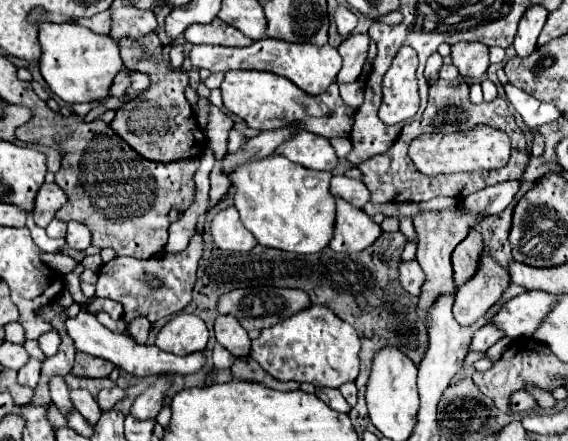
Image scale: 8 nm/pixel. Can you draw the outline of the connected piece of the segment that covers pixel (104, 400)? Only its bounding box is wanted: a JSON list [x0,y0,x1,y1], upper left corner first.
[96,387,124,411]

